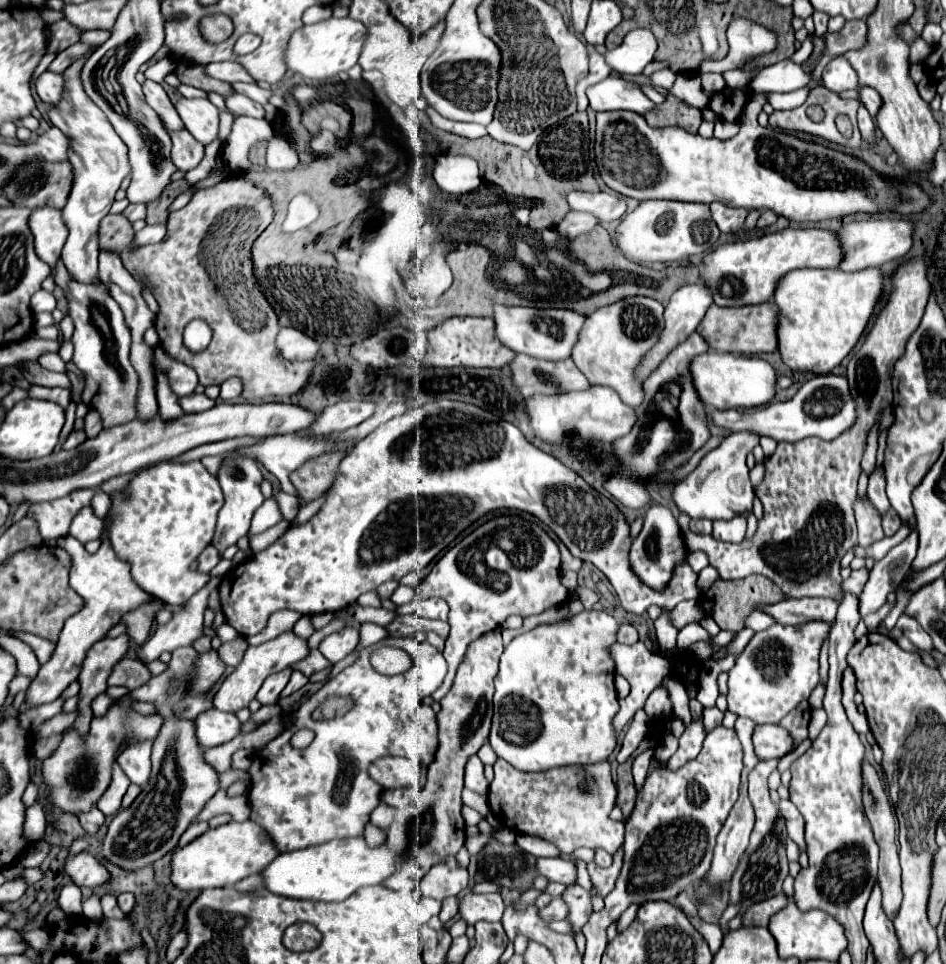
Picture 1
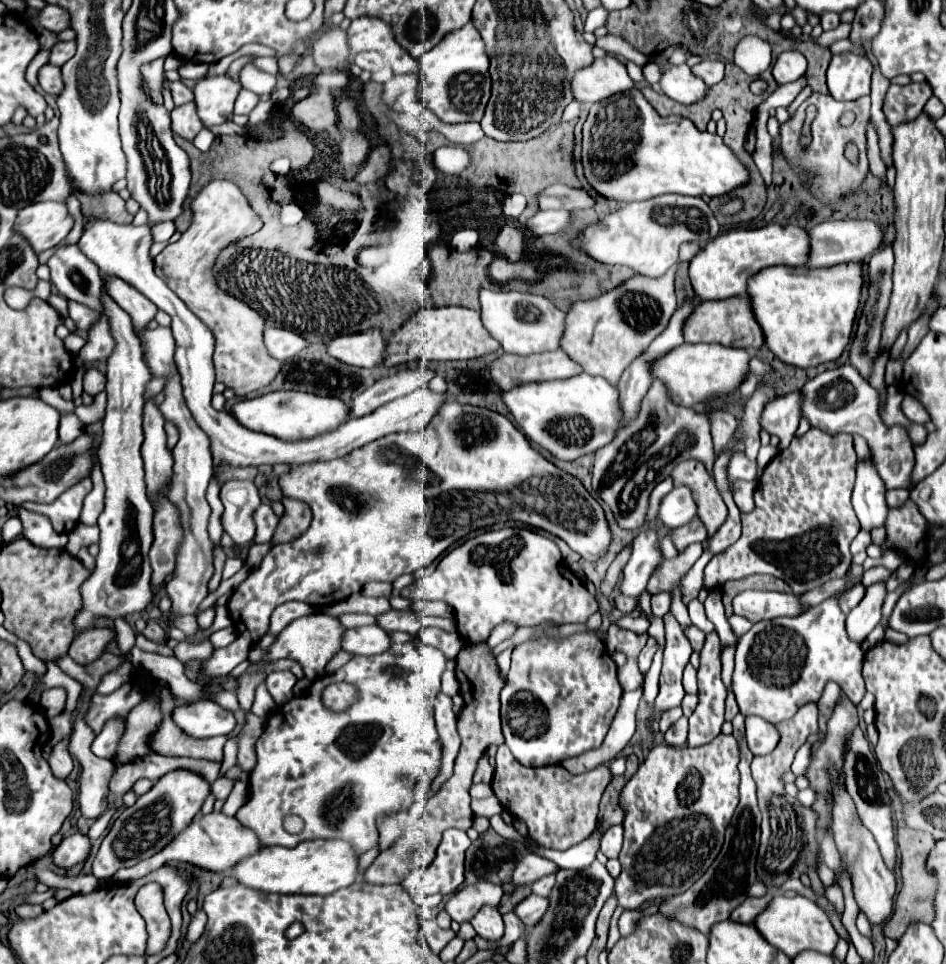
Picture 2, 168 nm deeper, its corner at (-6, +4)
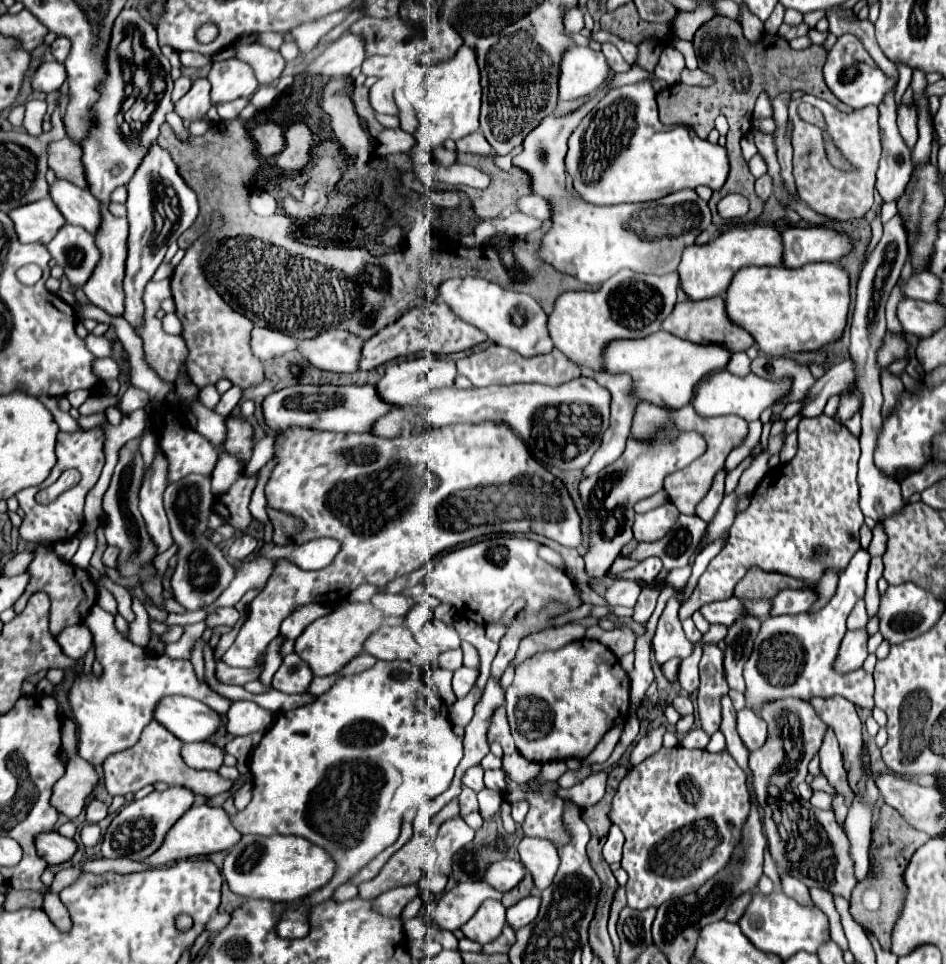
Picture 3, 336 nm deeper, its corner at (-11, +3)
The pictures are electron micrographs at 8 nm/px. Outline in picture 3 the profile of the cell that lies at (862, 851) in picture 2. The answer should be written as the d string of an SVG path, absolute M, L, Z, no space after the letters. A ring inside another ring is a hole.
M830 727L826 729L826 735L824 735L824 741L822 741L822 747L820 747L820 769L822 769L822 775L826 775L826 779L830 781L830 785L836 787L836 791L840 795L846 795L846 803L850 805L854 793L848 787L846 771L844 771L844 765L842 765L842 755L840 755L840 749L838 749L838 741L832 735Z

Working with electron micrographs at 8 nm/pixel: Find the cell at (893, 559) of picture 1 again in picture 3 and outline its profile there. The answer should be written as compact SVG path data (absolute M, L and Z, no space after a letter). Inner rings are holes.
M866 629L848 631L840 643L840 655L836 657L836 671L848 673L848 671L860 669L864 659L868 657L866 641L868 641Z

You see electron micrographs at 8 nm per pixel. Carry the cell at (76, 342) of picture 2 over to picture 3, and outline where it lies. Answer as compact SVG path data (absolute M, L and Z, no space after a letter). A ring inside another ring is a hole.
M88 335L88 337L86 337L86 347L88 347L88 351L92 351L96 357L110 357L110 355L112 355L112 347L110 347L110 341L108 341L106 337Z

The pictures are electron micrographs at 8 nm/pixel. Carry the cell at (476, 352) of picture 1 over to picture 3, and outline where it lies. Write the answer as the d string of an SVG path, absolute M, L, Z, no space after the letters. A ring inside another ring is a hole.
M424 301L422 305L406 311L396 323L390 323L380 333L372 335L372 339L364 341L358 369L368 371L386 361L392 361L396 357L406 357L406 355L414 355L414 353L422 353L422 351L436 353L436 355L450 355L450 353L470 349L482 341L486 341L486 335L482 331L478 331L474 325L458 319L452 311L448 311L448 307L444 303Z

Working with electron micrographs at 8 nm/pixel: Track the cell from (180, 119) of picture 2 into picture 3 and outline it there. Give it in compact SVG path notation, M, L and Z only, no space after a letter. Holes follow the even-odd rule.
M200 77L200 79L192 81L190 91L176 103L176 113L182 119L196 121L196 119L202 119L208 113L210 107L212 107L212 103L210 103L210 83L208 83L208 79Z

